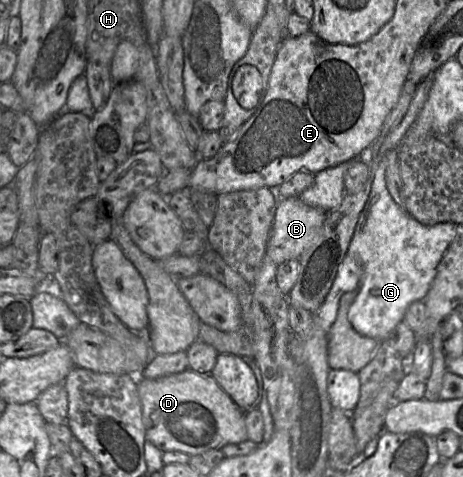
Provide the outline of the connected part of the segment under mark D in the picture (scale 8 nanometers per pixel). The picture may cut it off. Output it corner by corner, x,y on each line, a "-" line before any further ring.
187,369
157,379
136,379
146,440
162,452
180,451
193,456
248,440
245,413
211,374

